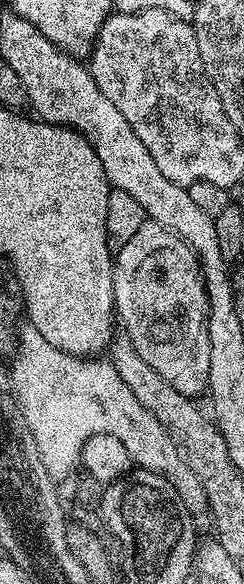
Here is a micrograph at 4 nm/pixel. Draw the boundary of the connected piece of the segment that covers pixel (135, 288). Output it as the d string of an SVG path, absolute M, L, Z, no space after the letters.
M144 222L141 230L137 230L137 234L133 234L133 238L129 238L129 242L125 242L125 246L121 246L113 256L115 269L113 270L113 302L115 303L115 314L117 324L120 329L127 331L125 336L126 343L133 346L133 350L137 350L137 354L141 354L141 358L145 362L149 362L149 366L153 366L153 370L157 370L157 374L161 374L161 378L165 378L165 382L169 382L169 386L173 386L173 390L181 390L181 394L192 398L199 398L207 392L207 379L209 378L209 330L207 329L207 291L203 285L203 278L199 270L199 259L195 257L195 252L174 232L170 232L165 226L154 222Z

